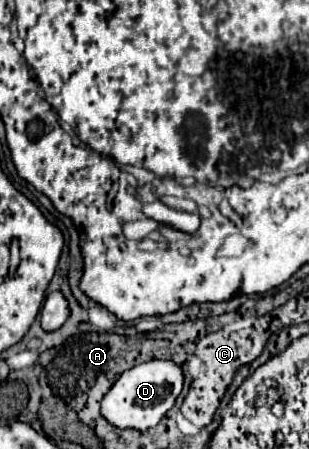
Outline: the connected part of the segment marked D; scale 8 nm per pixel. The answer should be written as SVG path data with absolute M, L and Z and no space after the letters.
M150 359L140 363L120 375L112 389L102 399L102 415L108 423L124 429L150 429L160 423L160 419L174 407L176 397L184 387L184 371L178 363L170 359Z

